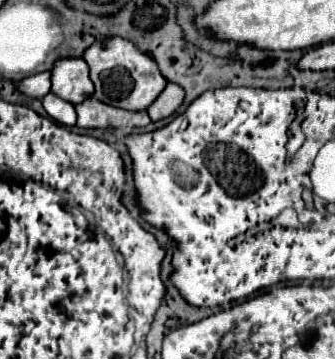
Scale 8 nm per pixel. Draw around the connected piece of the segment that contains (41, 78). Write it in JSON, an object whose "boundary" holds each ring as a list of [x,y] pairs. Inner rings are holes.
{"boundary":[[[40,72],[18,82],[18,90],[32,98],[44,98],[50,92],[50,72]]]}

